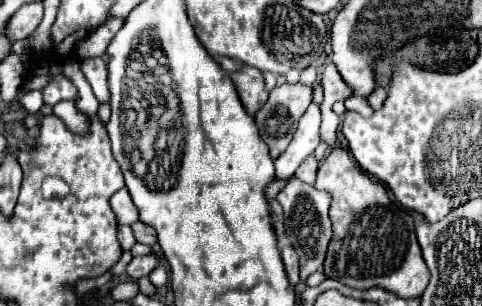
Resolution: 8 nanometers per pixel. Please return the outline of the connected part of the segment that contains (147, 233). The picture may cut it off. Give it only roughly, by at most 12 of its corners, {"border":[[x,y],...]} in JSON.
{"border":[[135,222],[133,236],[137,242],[153,246],[157,234],[153,228]]}

